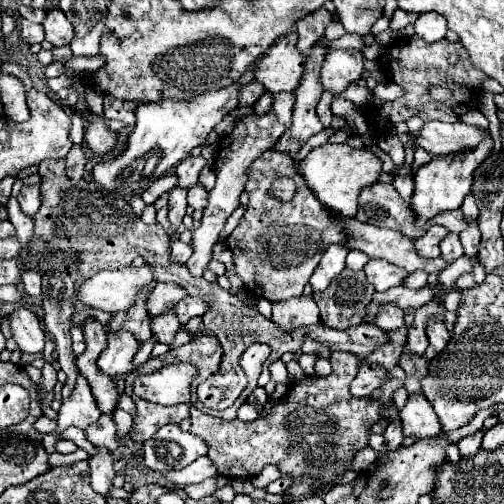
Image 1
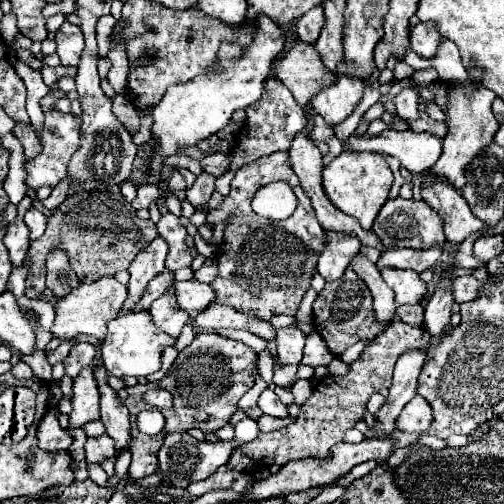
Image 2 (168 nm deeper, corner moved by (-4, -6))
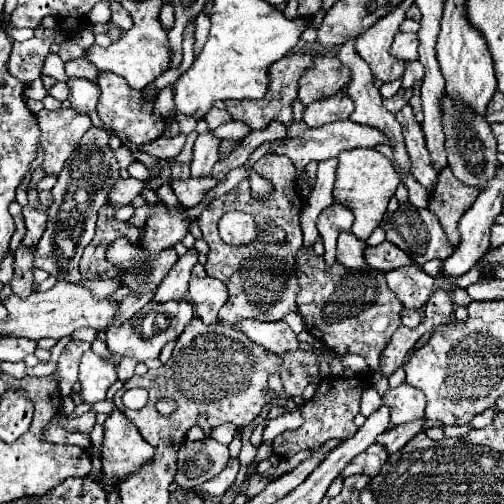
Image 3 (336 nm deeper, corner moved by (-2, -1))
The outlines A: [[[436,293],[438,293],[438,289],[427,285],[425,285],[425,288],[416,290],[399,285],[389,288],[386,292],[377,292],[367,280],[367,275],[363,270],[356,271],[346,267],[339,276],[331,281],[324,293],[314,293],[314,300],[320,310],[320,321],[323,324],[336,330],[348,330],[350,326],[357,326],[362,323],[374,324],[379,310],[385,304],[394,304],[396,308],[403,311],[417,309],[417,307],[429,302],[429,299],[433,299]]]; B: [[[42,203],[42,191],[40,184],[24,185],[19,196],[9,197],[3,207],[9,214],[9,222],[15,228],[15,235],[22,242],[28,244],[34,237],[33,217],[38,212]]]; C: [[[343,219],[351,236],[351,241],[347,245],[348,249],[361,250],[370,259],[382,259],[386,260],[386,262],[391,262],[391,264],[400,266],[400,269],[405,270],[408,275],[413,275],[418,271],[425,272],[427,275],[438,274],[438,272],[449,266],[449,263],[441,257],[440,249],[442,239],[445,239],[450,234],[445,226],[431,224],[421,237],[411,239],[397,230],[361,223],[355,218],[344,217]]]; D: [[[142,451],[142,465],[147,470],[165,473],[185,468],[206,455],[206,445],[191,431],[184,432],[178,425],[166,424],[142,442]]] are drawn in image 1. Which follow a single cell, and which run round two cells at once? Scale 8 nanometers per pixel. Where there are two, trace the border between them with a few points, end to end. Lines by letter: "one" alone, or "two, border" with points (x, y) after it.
A: two, border (376, 291), (372, 294), (369, 303), (365, 307), (364, 322)
B: two, border (16, 196), (19, 207), (28, 216), (32, 217)
C: two, border (414, 239), (413, 244), (422, 256), (440, 256)
D: one

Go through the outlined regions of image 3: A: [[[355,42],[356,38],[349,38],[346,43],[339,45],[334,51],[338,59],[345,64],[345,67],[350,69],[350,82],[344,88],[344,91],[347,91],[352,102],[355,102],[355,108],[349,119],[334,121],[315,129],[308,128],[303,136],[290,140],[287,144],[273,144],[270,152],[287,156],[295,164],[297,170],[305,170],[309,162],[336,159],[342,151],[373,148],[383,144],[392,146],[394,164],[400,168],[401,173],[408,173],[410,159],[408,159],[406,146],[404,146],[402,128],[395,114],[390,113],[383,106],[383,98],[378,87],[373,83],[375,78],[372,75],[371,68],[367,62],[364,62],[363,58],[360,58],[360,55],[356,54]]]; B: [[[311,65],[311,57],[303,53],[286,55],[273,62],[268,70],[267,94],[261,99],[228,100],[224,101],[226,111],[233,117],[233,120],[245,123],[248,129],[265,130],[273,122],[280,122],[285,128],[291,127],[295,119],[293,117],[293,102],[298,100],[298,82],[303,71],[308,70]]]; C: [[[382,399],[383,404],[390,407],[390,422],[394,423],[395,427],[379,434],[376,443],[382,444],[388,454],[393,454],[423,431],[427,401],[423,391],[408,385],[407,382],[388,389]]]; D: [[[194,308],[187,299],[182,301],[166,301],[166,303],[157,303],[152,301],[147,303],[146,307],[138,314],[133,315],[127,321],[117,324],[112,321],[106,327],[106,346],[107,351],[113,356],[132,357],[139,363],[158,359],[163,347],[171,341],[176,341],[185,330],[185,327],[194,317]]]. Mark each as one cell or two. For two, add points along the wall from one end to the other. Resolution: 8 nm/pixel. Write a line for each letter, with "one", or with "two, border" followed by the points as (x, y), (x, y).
A: two, border (349, 119), (379, 128), (390, 138), (392, 145)
B: one
C: two, border (423, 420), (415, 419), (395, 426)
D: one

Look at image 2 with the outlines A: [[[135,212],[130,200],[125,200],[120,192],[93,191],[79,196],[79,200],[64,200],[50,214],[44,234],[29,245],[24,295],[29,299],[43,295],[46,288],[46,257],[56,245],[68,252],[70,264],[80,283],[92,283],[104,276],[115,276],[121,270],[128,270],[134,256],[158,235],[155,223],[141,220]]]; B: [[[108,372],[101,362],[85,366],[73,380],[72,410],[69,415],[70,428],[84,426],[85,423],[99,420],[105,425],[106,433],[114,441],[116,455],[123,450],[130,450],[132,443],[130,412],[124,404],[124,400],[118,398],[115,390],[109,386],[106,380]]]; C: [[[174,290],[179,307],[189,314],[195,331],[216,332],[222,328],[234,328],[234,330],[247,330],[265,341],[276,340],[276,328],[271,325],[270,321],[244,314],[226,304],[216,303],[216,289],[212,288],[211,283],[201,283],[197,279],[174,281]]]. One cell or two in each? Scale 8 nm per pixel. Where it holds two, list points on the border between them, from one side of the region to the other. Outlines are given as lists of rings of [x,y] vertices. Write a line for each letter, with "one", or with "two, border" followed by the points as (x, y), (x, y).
A: one
B: two, border (94, 364), (93, 375), (99, 393), (100, 418)
C: two, border (214, 301), (203, 310), (191, 320)

